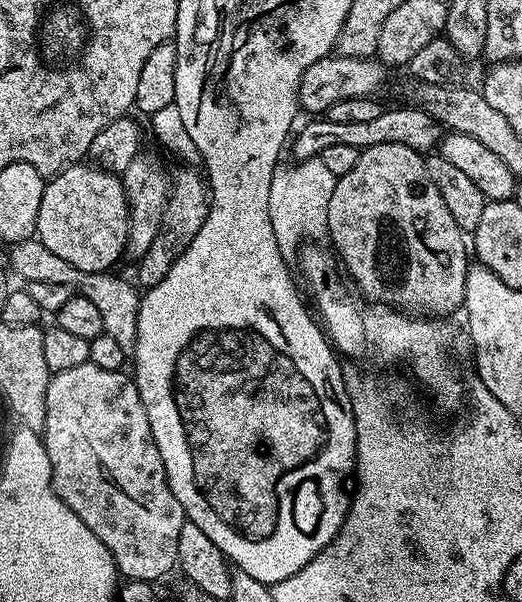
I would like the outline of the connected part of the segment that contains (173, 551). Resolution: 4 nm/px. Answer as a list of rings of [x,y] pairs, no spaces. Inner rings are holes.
[[[88,361],[85,365],[65,369],[65,373],[52,374],[49,389],[45,393],[45,425],[41,432],[41,438],[49,453],[51,487],[55,491],[55,496],[61,501],[65,501],[65,505],[69,505],[69,509],[73,509],[73,513],[77,513],[77,517],[81,517],[81,521],[85,521],[85,525],[89,525],[89,529],[93,529],[93,533],[97,533],[97,537],[103,542],[105,549],[109,549],[120,576],[124,580],[154,584],[155,579],[169,574],[171,570],[173,572],[176,570],[179,562],[177,540],[181,537],[181,525],[185,521],[185,516],[181,509],[181,501],[177,501],[177,497],[173,497],[173,489],[169,489],[169,481],[165,477],[165,465],[161,461],[161,453],[157,453],[157,441],[153,441],[145,405],[141,405],[141,393],[137,393],[134,378],[126,370],[101,369]]]

